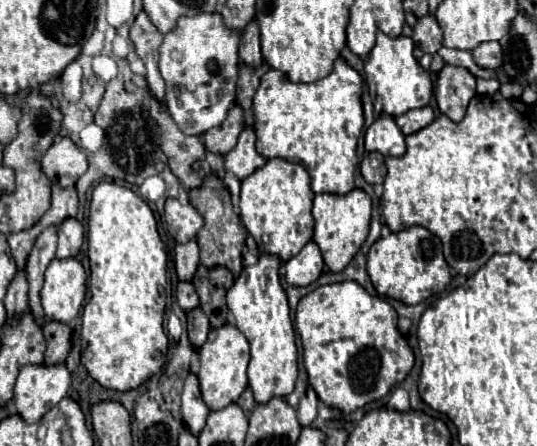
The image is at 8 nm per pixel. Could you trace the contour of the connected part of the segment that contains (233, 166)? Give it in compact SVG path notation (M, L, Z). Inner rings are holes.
M245 127L239 135L239 143L225 155L225 169L233 171L237 179L249 177L255 169L265 165L265 157L255 149L255 129Z

